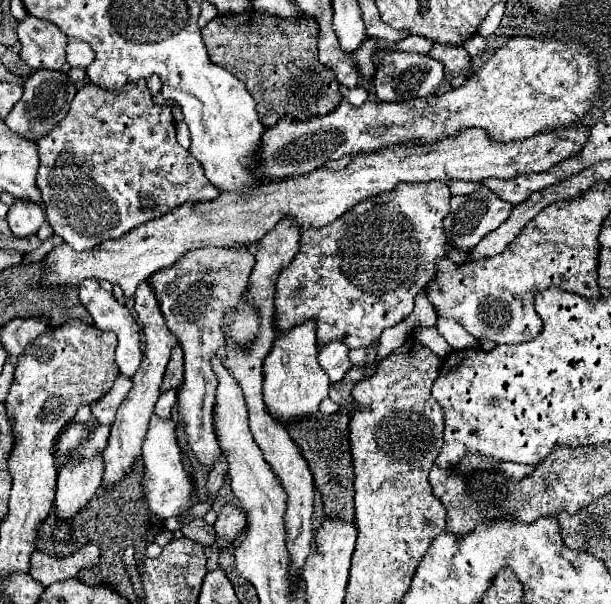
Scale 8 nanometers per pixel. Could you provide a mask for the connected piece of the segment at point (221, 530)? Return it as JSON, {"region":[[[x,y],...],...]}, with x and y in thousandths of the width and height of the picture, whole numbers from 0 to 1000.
{"region":[[[370,834],[363,848],[357,851],[357,861],[350,868],[354,877],[354,901],[350,907],[370,907],[383,897],[383,891],[403,874],[403,848],[390,841],[386,834]]]}

